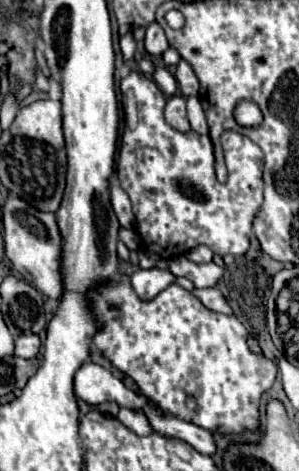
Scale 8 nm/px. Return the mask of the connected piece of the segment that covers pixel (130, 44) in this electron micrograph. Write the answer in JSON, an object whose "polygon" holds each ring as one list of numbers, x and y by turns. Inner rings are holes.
{"polygon":[[125,34,119,42,121,46,121,52,123,52,123,58,125,60,133,60,133,54,135,54,135,40,133,40,133,34]]}

